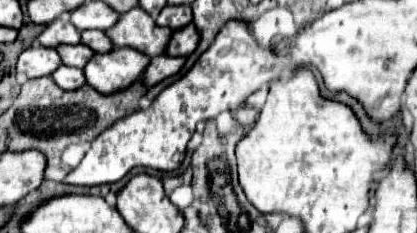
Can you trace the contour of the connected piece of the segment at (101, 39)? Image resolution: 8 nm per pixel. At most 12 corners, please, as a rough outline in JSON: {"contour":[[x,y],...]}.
{"contour":[[82,30],[82,42],[94,52],[108,52],[110,40],[102,30]]}

